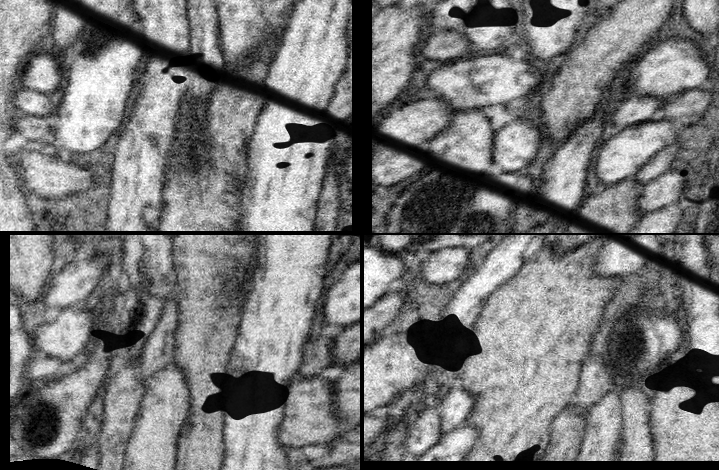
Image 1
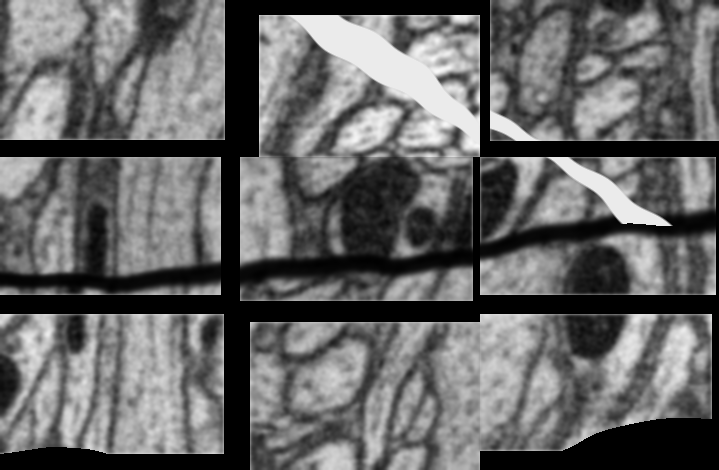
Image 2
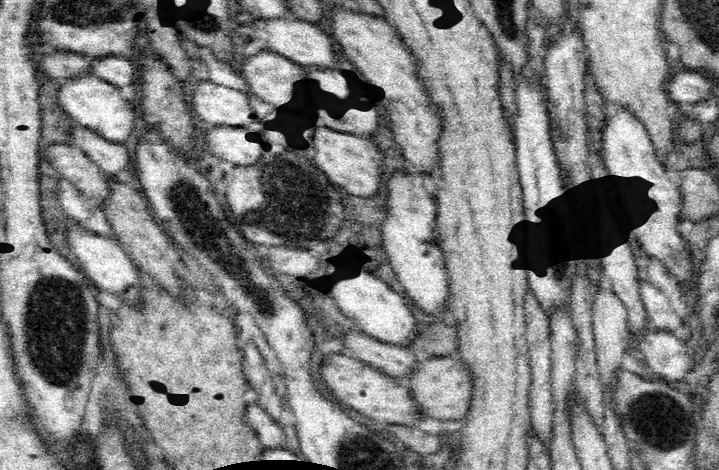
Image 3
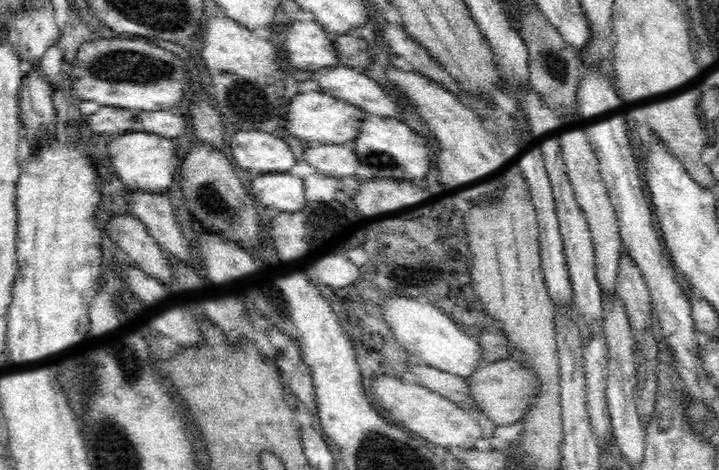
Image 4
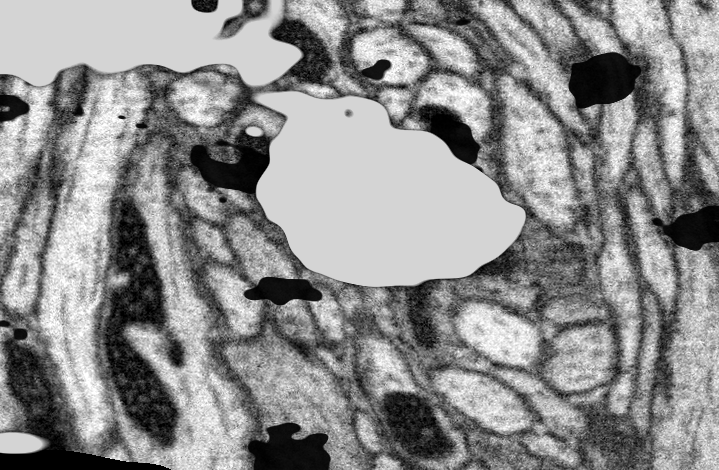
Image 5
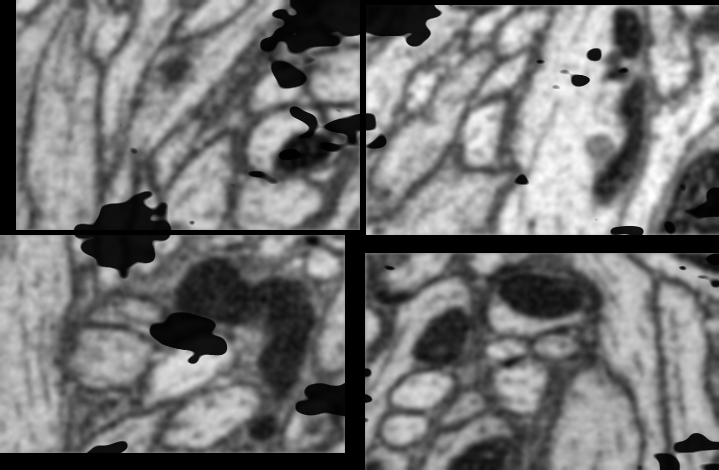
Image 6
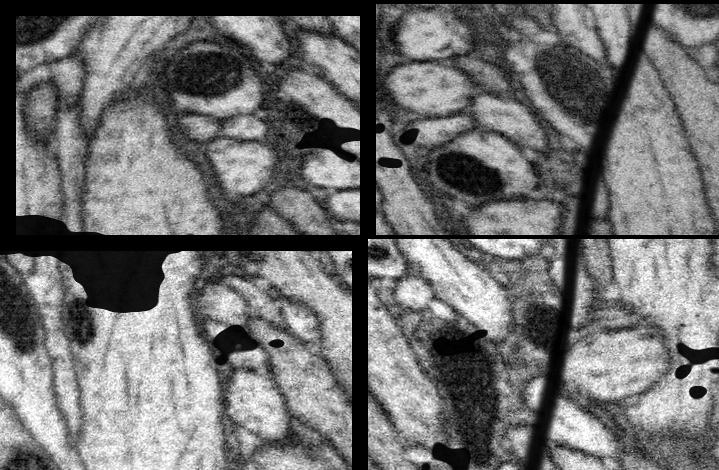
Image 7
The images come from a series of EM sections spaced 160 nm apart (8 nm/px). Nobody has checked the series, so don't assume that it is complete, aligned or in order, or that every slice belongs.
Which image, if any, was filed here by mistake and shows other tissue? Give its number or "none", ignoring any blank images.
none

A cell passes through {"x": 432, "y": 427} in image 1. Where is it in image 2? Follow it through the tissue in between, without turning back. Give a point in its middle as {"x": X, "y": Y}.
{"x": 413, "y": 391}

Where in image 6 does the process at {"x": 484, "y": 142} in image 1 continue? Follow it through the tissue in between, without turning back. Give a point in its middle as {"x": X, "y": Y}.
{"x": 337, "y": 78}

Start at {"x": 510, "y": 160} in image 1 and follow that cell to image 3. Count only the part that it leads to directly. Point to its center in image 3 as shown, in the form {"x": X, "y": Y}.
{"x": 217, "y": 105}

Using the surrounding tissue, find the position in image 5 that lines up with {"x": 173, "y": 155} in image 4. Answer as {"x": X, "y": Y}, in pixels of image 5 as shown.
{"x": 216, "y": 93}

